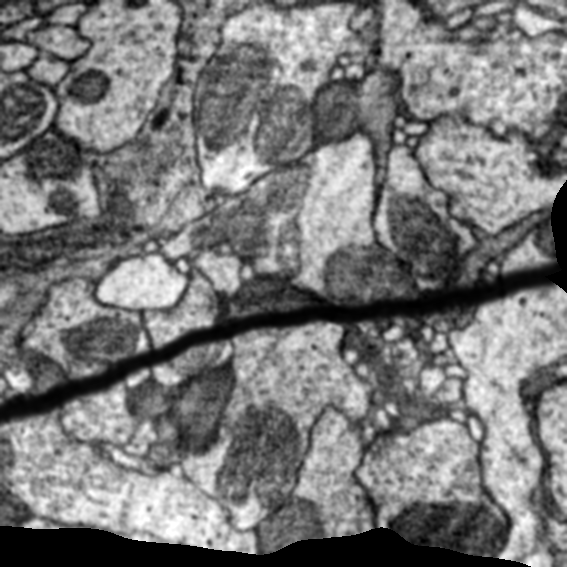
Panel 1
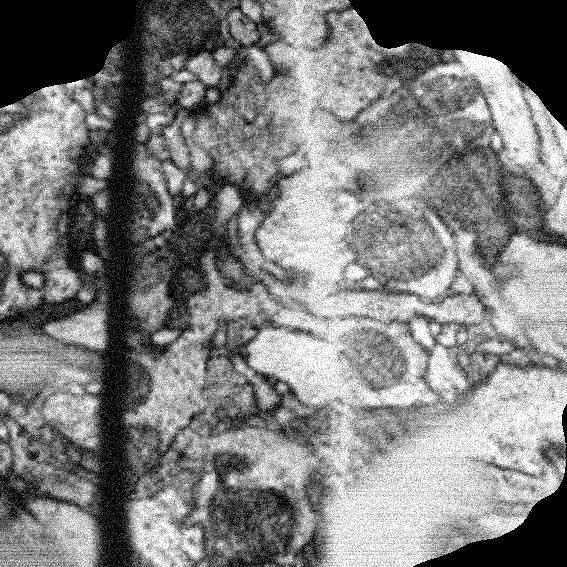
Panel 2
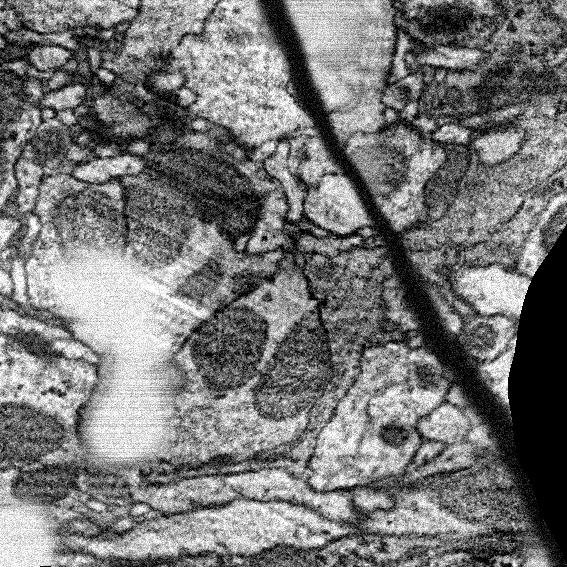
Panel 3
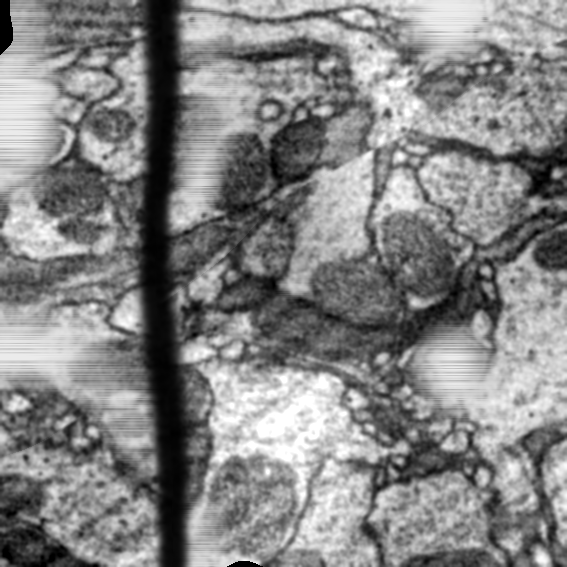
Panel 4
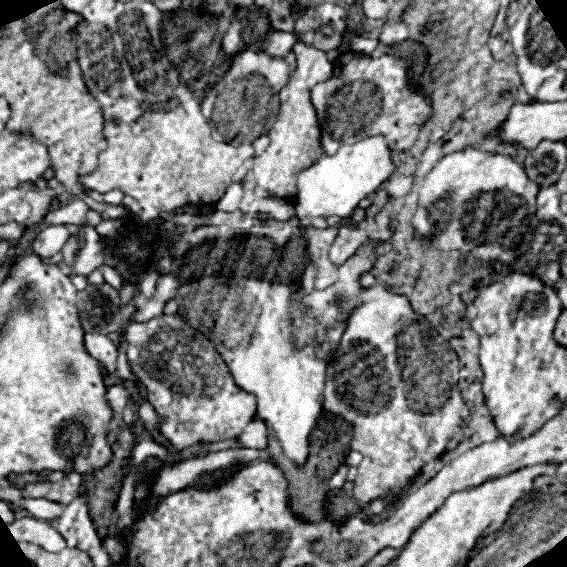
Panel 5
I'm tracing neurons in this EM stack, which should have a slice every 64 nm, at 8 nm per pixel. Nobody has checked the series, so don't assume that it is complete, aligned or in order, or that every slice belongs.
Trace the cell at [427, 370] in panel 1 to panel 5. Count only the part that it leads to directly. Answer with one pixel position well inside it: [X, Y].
[70, 249]

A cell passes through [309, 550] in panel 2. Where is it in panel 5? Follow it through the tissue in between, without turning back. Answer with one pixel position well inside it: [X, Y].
[544, 165]

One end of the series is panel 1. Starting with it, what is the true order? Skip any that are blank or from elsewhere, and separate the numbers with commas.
1, 4, 5, 3, 2

